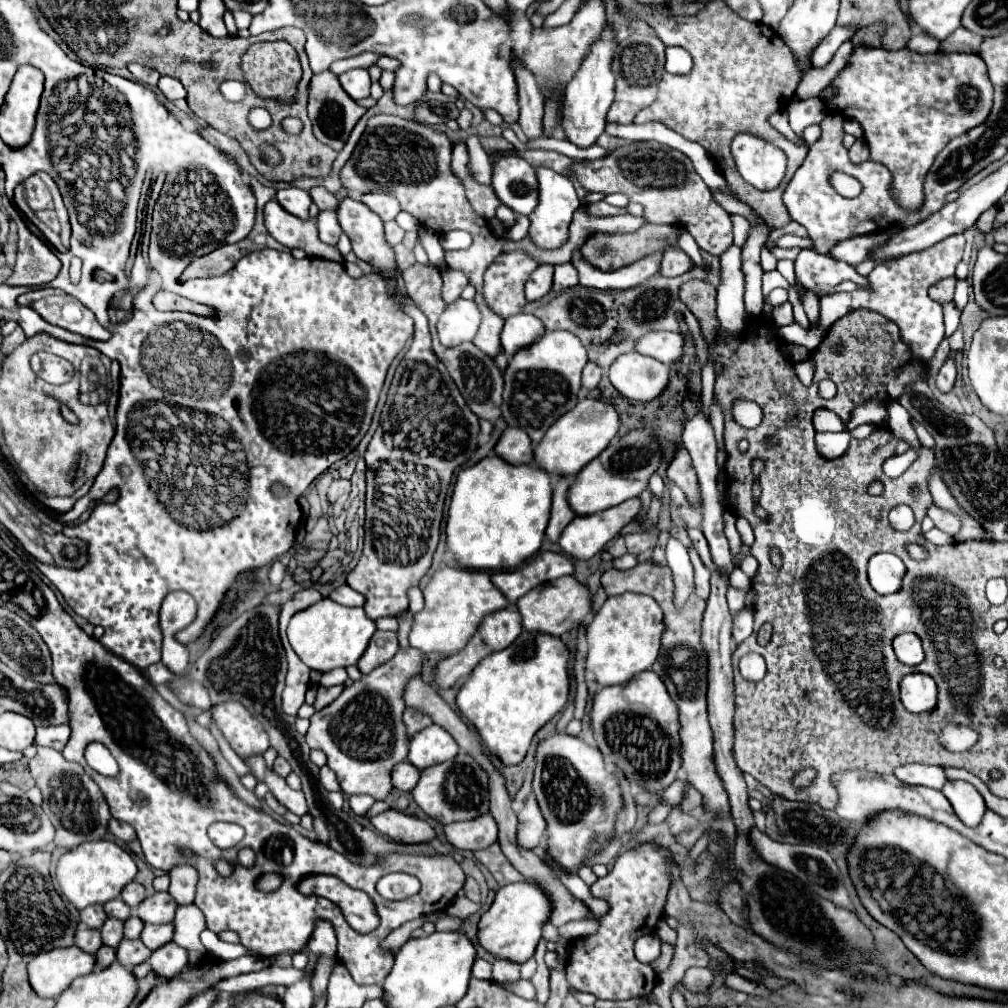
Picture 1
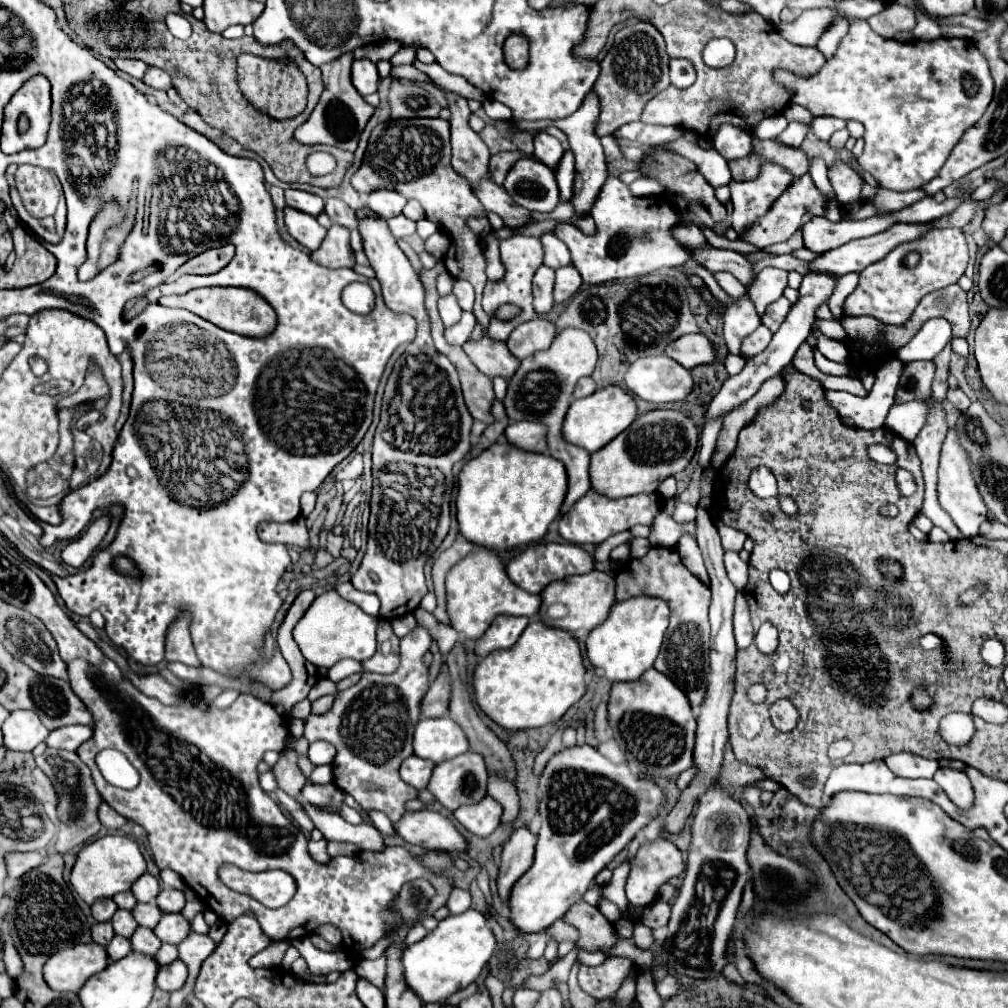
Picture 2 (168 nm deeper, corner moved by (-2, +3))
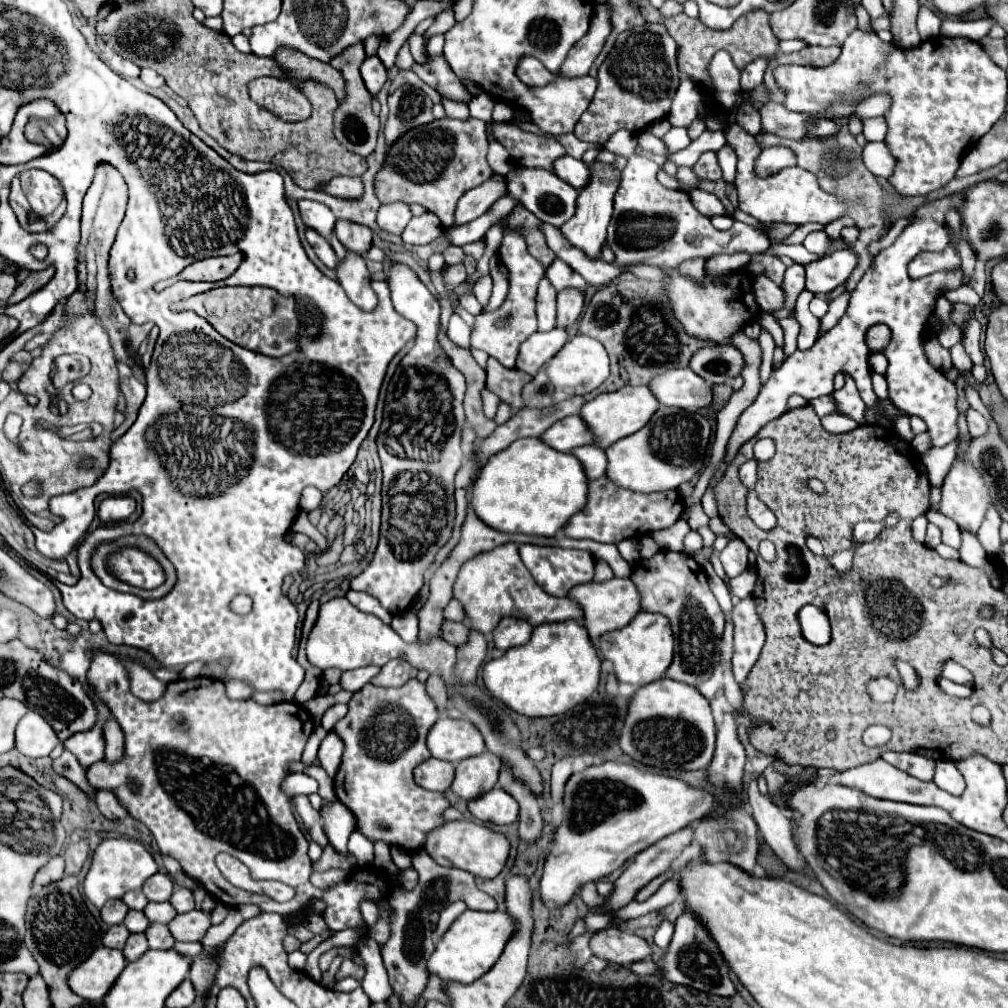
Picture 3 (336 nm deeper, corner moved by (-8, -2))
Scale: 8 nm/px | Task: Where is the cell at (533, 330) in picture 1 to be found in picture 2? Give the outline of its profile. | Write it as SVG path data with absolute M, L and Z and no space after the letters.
M537 317L533 321L519 325L515 333L511 333L507 347L519 361L523 361L523 357L531 357L537 351L547 349L555 335L557 335L555 325L543 317Z

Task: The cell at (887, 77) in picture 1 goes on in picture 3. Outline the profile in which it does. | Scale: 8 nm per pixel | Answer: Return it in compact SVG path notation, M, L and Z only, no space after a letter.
M855 30L841 46L839 58L825 68L813 66L777 66L775 82L785 92L785 108L793 112L821 114L827 112L833 104L851 104L857 106L871 94L887 92L891 96L891 106L885 112L887 136L885 146L895 158L895 170L887 178L889 184L903 196L927 196L933 190L945 186L957 172L963 154L973 146L991 126L1001 118L1007 106L1007 78L1005 70L999 68L981 44L967 38L931 38L921 42L917 48L905 50L889 42L879 40L875 32Z

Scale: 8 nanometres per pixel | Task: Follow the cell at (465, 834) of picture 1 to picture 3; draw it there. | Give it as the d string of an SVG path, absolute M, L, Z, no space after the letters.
M493 788L489 794L483 794L481 798L469 802L469 812L481 822L491 822L501 826L517 820L519 806L515 798L511 798L505 790Z

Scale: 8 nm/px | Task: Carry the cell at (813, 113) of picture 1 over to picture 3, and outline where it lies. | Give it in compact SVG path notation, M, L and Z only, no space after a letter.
M771 146L771 148L765 148L761 152L761 156L757 158L757 166L755 170L759 172L759 176L769 176L781 168L787 168L787 166L795 166L797 164L797 156L791 148L785 148L785 146Z

